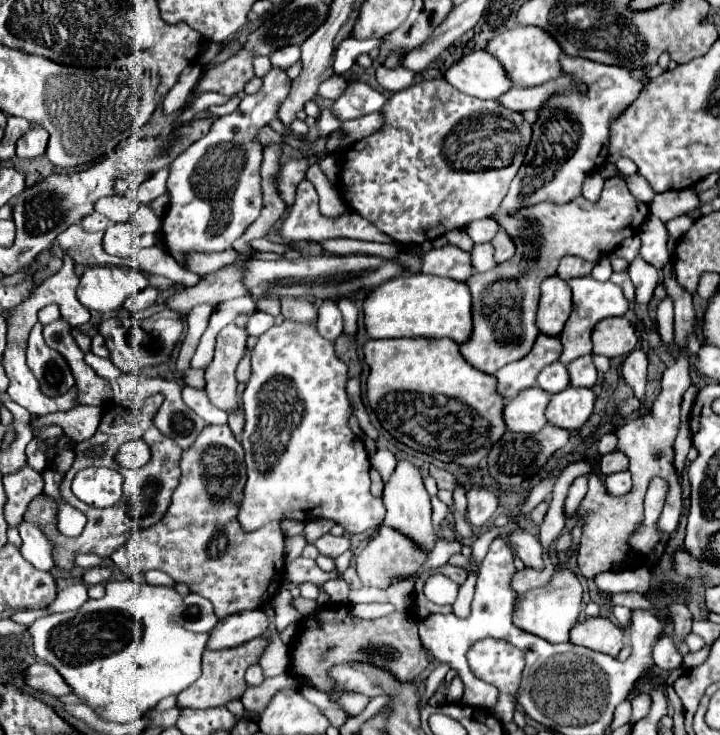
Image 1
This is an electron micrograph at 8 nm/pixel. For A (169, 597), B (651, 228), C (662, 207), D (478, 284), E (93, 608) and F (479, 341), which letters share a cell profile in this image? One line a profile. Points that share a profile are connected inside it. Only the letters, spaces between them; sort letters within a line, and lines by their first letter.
A E
B
C
D F

